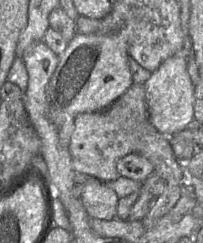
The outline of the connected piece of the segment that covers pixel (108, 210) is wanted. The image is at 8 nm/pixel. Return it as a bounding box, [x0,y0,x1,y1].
[80,178,119,220]

